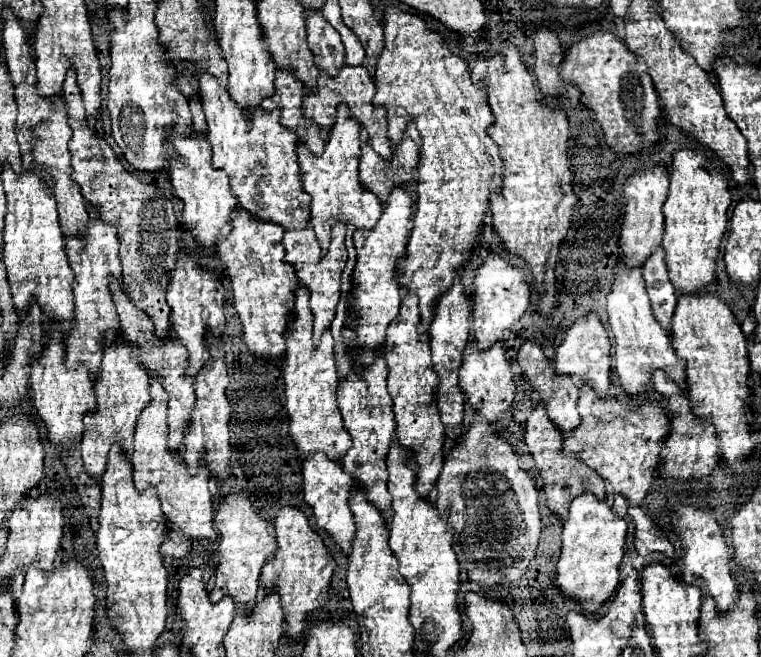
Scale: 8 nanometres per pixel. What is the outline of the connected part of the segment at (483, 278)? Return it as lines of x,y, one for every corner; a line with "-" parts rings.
490,252
488,260
476,270
474,280
474,336
478,342
478,350
486,350
496,342
504,342
510,338
516,322
524,316
530,300
530,286
524,282
522,270
508,264
496,252

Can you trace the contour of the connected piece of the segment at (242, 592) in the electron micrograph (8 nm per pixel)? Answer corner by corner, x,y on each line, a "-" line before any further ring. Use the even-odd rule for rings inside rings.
240,492
232,494
222,500
214,524
218,528
218,566
216,566
216,588
210,594
214,602
218,602
222,596
230,596
236,604
246,606
246,614
250,614
256,594
258,594
258,578
262,572
262,566
274,558
276,552
276,540
268,528
268,522
258,516
258,512
252,506
252,500

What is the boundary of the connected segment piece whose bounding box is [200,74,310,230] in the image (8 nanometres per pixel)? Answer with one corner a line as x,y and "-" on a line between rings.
210,74
200,76
200,90
208,122
208,142
214,152
212,166
226,172
240,208
250,212
250,216
258,216
258,220
280,224
286,230
306,228
310,222
310,196
300,186
296,134
278,122
280,112
238,108
228,90

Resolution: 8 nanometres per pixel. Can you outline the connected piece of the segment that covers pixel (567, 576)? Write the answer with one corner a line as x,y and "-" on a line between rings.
590,494
574,498
562,532
562,554
556,564
556,586
560,594
572,598
590,614
596,614
618,586
618,566
624,556
626,530
626,522
612,512
608,500
598,500

